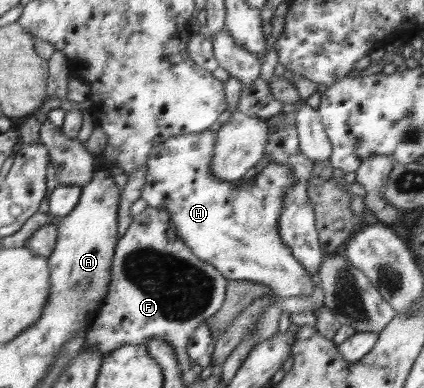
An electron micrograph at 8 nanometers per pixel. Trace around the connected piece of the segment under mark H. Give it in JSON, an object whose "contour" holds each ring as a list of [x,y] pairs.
{"contour":[[[209,129],[201,132],[175,135],[151,148],[147,156],[145,186],[141,198],[148,206],[167,209],[171,213],[171,225],[177,229],[179,239],[185,241],[191,252],[199,259],[215,265],[227,279],[252,281],[267,286],[272,294],[286,299],[293,296],[309,296],[315,289],[311,275],[303,263],[291,256],[291,251],[279,233],[279,218],[282,218],[283,193],[293,185],[293,174],[289,164],[271,162],[255,178],[244,177],[235,182],[223,182],[211,174],[211,159],[215,154],[215,135]]]}

